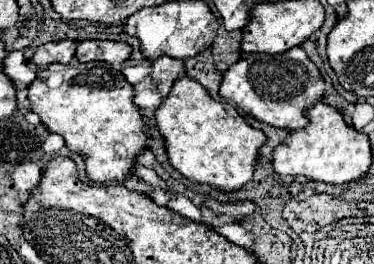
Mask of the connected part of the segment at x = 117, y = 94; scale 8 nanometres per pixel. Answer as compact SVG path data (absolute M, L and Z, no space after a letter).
M78 63L44 67L28 89L32 111L38 113L50 133L64 137L66 147L86 161L86 173L96 183L124 181L132 177L136 159L148 147L146 123L134 105L134 87L122 71L108 63Z

